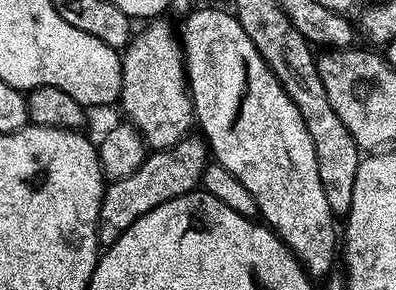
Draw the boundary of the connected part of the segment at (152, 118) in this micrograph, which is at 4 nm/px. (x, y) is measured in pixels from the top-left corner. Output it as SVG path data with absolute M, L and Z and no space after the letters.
M154 18L144 25L145 28L130 39L128 48L121 57L121 87L120 107L125 107L128 123L134 124L141 131L141 137L146 145L153 150L173 148L190 135L195 124L193 115L193 100L189 96L189 82L185 78L185 54L181 50L181 42L175 28L168 24L168 19Z

